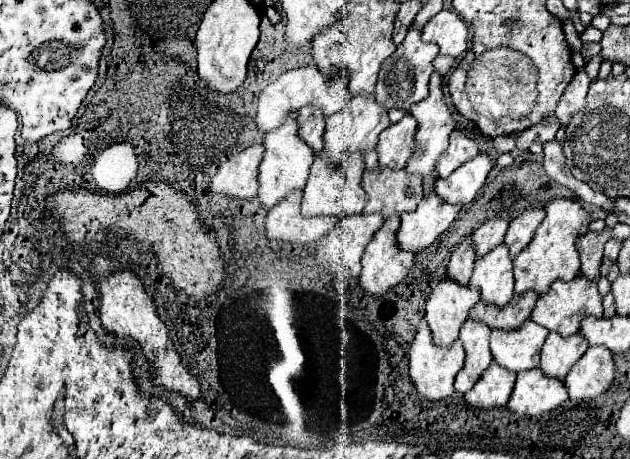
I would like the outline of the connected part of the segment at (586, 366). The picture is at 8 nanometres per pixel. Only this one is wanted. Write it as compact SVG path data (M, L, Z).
M591 346L571 368L565 378L565 388L571 398L591 400L609 390L613 384L613 356L605 346Z

